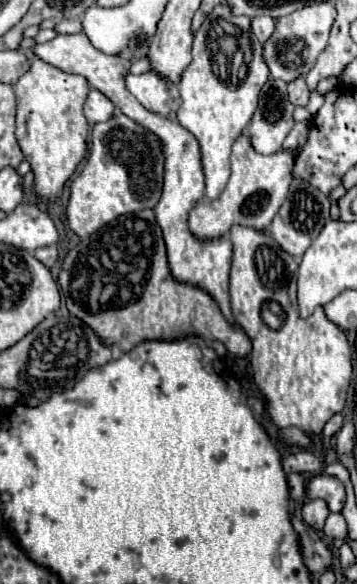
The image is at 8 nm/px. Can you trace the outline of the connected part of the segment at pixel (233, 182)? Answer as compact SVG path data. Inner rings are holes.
M241 135L231 153L231 179L225 187L225 191L211 203L199 203L189 213L189 231L199 239L219 239L229 233L233 225L253 227L267 231L267 225L271 225L275 213L283 205L293 171L293 153L291 151L277 151L273 155L259 155L253 147L247 135Z

